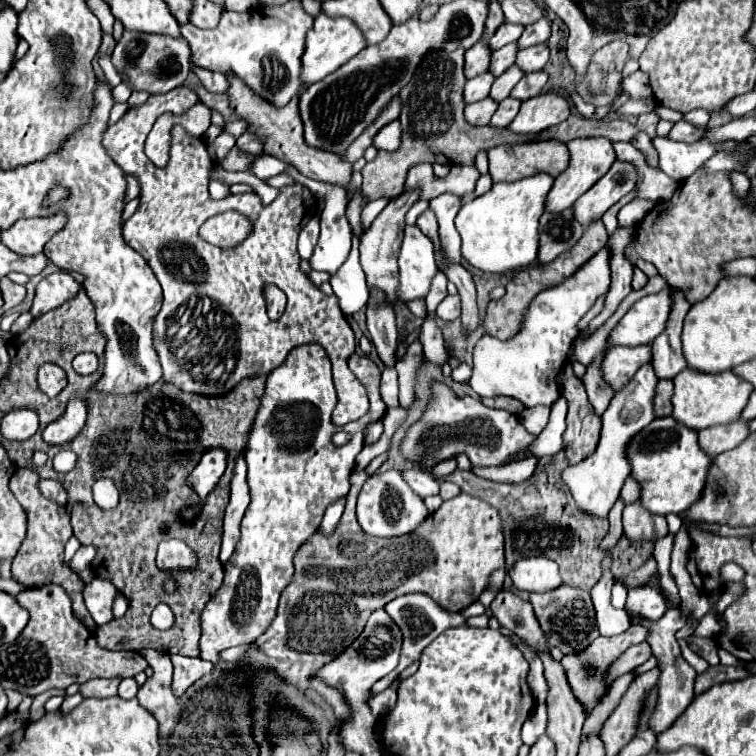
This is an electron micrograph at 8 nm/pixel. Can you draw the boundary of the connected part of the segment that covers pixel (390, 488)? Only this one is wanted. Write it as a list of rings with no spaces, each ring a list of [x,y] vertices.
[[[385,471],[385,473],[375,473],[371,475],[361,493],[359,493],[359,501],[357,501],[357,521],[361,525],[361,529],[367,535],[375,535],[375,537],[397,537],[397,535],[405,535],[415,531],[425,519],[429,517],[429,511],[423,503],[421,497],[417,497],[409,485],[405,485],[401,471]]]

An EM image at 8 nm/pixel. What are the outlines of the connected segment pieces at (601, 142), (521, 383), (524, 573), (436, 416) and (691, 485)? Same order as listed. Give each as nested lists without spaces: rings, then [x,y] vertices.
[[[589,137],[589,139],[573,139],[567,143],[569,149],[569,165],[567,169],[555,177],[551,191],[545,197],[545,211],[549,213],[561,213],[565,209],[569,209],[579,195],[583,195],[587,189],[591,189],[597,179],[609,171],[611,163],[615,161],[615,153],[613,153],[613,145],[609,139],[597,139],[597,137]]]
[[[601,249],[585,265],[581,265],[563,283],[543,289],[527,307],[519,331],[509,341],[483,335],[473,349],[473,375],[469,379],[471,389],[479,397],[509,395],[519,399],[525,407],[547,405],[561,395],[557,375],[569,361],[569,349],[579,335],[579,321],[593,307],[599,295],[609,289],[609,251]]]
[[[527,557],[517,561],[509,575],[517,589],[529,589],[529,593],[545,593],[561,585],[557,563],[547,557]]]
[[[431,381],[431,401],[421,419],[407,429],[399,451],[407,461],[421,465],[421,469],[429,473],[437,463],[455,459],[461,453],[465,453],[475,467],[501,465],[509,455],[525,449],[529,441],[533,441],[533,435],[525,431],[517,415],[505,409],[485,407],[481,399],[471,395],[459,397],[445,381]]]
[[[673,417],[653,419],[629,441],[625,455],[631,465],[631,477],[641,485],[639,501],[647,511],[655,515],[681,513],[689,509],[689,505],[697,501],[697,495],[701,495],[705,473],[711,461],[701,451],[697,443],[697,433],[673,421]]]

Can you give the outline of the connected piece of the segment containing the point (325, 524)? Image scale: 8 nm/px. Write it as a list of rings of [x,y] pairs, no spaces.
[[[340,498],[335,501],[335,503],[331,503],[327,509],[325,509],[325,517],[323,517],[323,521],[321,521],[321,529],[323,529],[323,533],[333,533],[333,527],[337,525],[337,521],[341,519],[341,515],[343,515],[346,504],[346,498]]]

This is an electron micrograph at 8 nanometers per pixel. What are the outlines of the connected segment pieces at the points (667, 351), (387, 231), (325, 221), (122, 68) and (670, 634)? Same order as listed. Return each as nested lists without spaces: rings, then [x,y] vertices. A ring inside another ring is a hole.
[[[677,287],[671,289],[671,315],[665,325],[665,331],[651,343],[653,349],[653,367],[659,379],[671,379],[679,371],[683,371],[685,359],[681,357],[681,327],[683,327],[683,317],[689,311],[691,303],[685,299],[685,291]]]
[[[409,191],[409,193],[401,193],[399,199],[391,201],[373,221],[373,225],[365,231],[365,235],[361,237],[361,265],[363,271],[367,275],[367,283],[369,287],[379,287],[387,293],[389,303],[395,303],[397,297],[393,297],[393,289],[397,289],[397,277],[393,277],[393,273],[397,273],[397,249],[401,247],[401,229],[405,227],[405,213],[411,207],[413,201],[417,201],[417,191]]]
[[[289,167],[286,174],[291,176],[297,183],[303,183],[309,191],[315,193],[315,197],[323,197],[323,213],[321,213],[321,237],[319,237],[319,243],[309,259],[311,263],[311,269],[315,271],[325,271],[325,273],[337,273],[337,269],[347,261],[349,257],[349,251],[351,251],[351,225],[345,217],[345,193],[341,187],[337,185],[331,185],[331,183],[325,183],[325,181],[313,181],[305,175],[299,173],[294,167]]]
[[[123,33],[121,41],[113,49],[111,63],[121,73],[123,83],[129,85],[131,91],[147,91],[149,95],[161,95],[161,93],[167,93],[167,91],[183,85],[183,81],[187,79],[187,75],[189,75],[189,45],[183,37],[173,39],[173,37],[157,37],[157,35],[149,35],[149,33]]]
[[[669,609],[661,619],[657,621],[649,621],[649,619],[643,619],[643,617],[637,617],[637,615],[631,615],[631,623],[635,625],[641,625],[647,629],[647,639],[649,639],[649,645],[653,649],[653,655],[659,659],[659,667],[661,667],[661,677],[659,677],[659,685],[661,685],[661,693],[659,693],[659,701],[657,701],[657,713],[653,713],[653,731],[655,733],[661,733],[665,731],[667,727],[673,725],[673,721],[687,709],[687,705],[693,701],[695,697],[695,669],[683,659],[681,655],[681,649],[677,645],[677,639],[675,639],[675,633],[685,625],[685,615],[679,611],[679,609]]]

